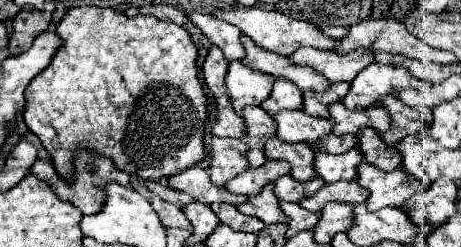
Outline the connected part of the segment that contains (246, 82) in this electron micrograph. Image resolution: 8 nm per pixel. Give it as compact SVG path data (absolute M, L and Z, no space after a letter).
M240 61L230 63L226 75L226 87L230 91L234 111L240 115L246 105L260 105L264 99L268 99L274 81L276 77L264 75L260 71L252 71Z

